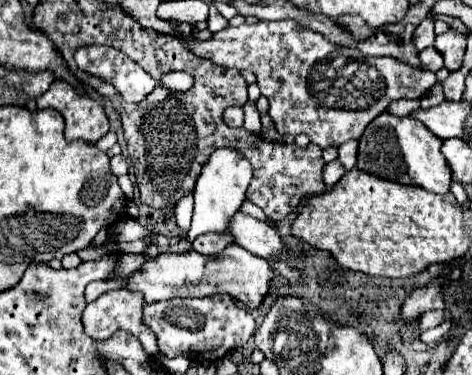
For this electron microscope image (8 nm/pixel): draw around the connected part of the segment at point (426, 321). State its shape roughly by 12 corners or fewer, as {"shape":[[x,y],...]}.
{"shape":[[448,310],[426,312],[420,318],[420,330],[436,328],[452,316]]}

